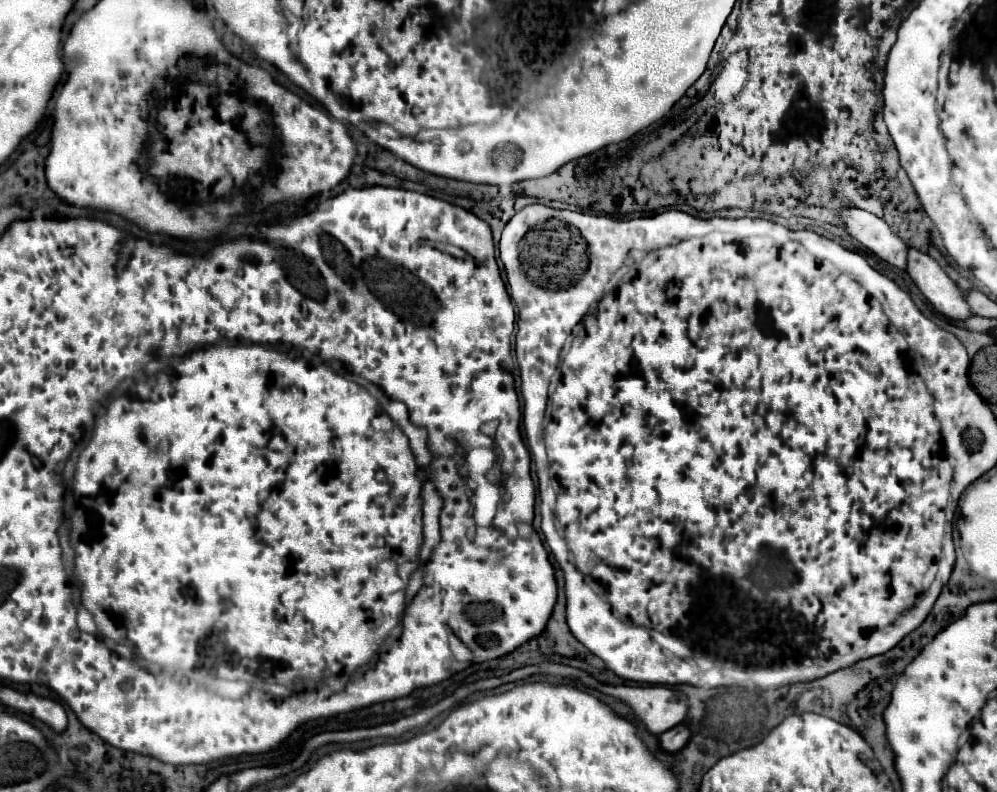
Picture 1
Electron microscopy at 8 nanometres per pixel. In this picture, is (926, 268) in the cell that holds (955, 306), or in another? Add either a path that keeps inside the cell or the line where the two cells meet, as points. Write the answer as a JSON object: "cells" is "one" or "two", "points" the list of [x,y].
{"cells":"one","points":[[937,289]]}

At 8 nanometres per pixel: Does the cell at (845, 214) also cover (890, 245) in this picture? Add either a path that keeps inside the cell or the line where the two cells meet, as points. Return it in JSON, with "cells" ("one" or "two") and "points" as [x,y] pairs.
{"cells":"one","points":[[878,244]]}

